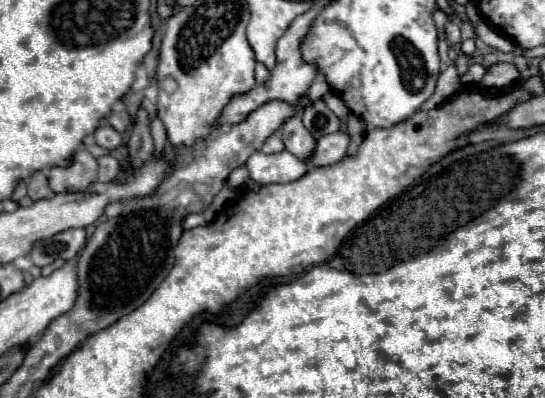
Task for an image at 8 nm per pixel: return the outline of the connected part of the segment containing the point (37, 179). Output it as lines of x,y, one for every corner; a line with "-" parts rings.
35,172
31,178
27,178
27,194
31,196
31,200
41,200
41,198
53,196
53,190
47,184
45,172

